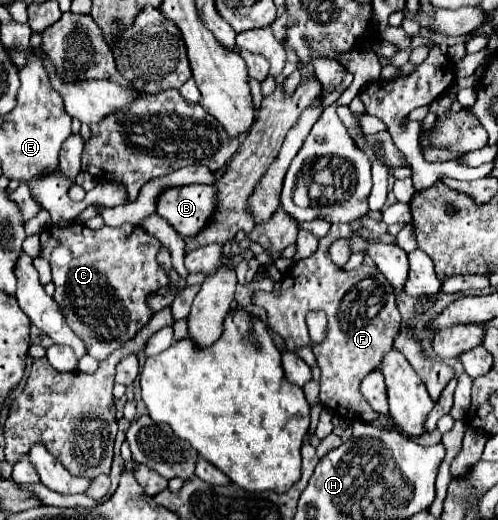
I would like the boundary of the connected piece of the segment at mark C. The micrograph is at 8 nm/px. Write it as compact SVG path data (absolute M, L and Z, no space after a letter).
M81 221L69 223L63 227L47 227L41 233L41 257L51 263L55 295L53 299L61 307L67 325L71 331L85 343L89 355L97 361L103 361L109 353L119 349L125 341L133 339L151 319L151 309L147 307L147 299L169 283L169 277L157 263L157 251L161 243L145 233L139 225L119 225L119 227L101 227L97 231L87 229Z

